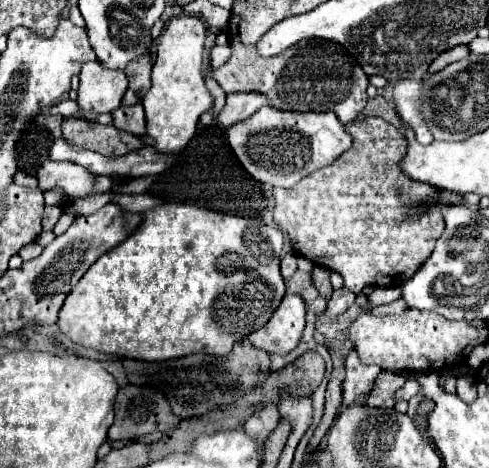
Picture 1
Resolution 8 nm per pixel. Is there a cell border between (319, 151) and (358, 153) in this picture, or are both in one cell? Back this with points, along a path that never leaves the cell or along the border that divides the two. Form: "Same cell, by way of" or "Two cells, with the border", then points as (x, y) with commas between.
Two cells, with the border (274, 187), (292, 188), (313, 172), (333, 164), (343, 152), (349, 150), (352, 146), (352, 136), (345, 130), (345, 125)

